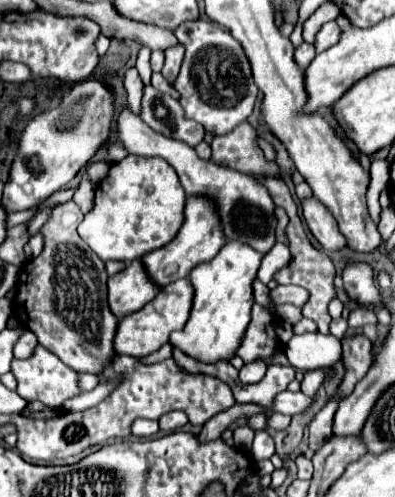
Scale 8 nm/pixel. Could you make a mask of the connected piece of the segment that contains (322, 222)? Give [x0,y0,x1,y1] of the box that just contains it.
[303,197,347,251]

